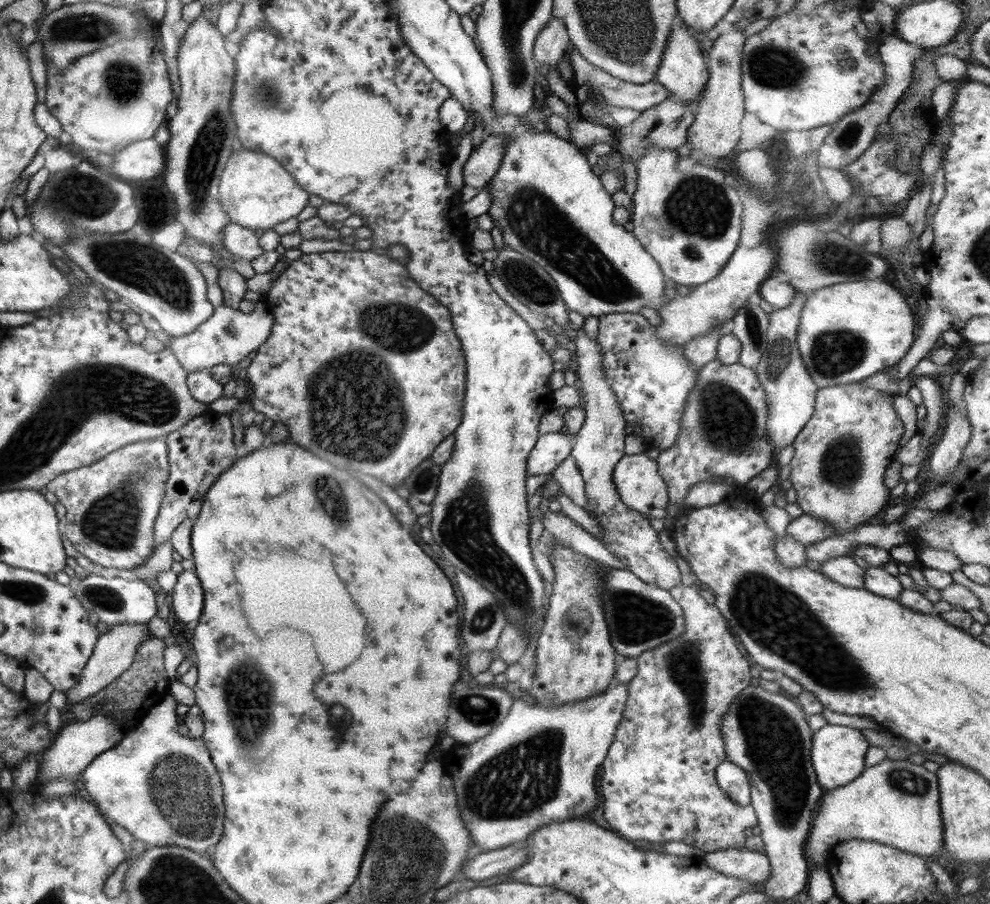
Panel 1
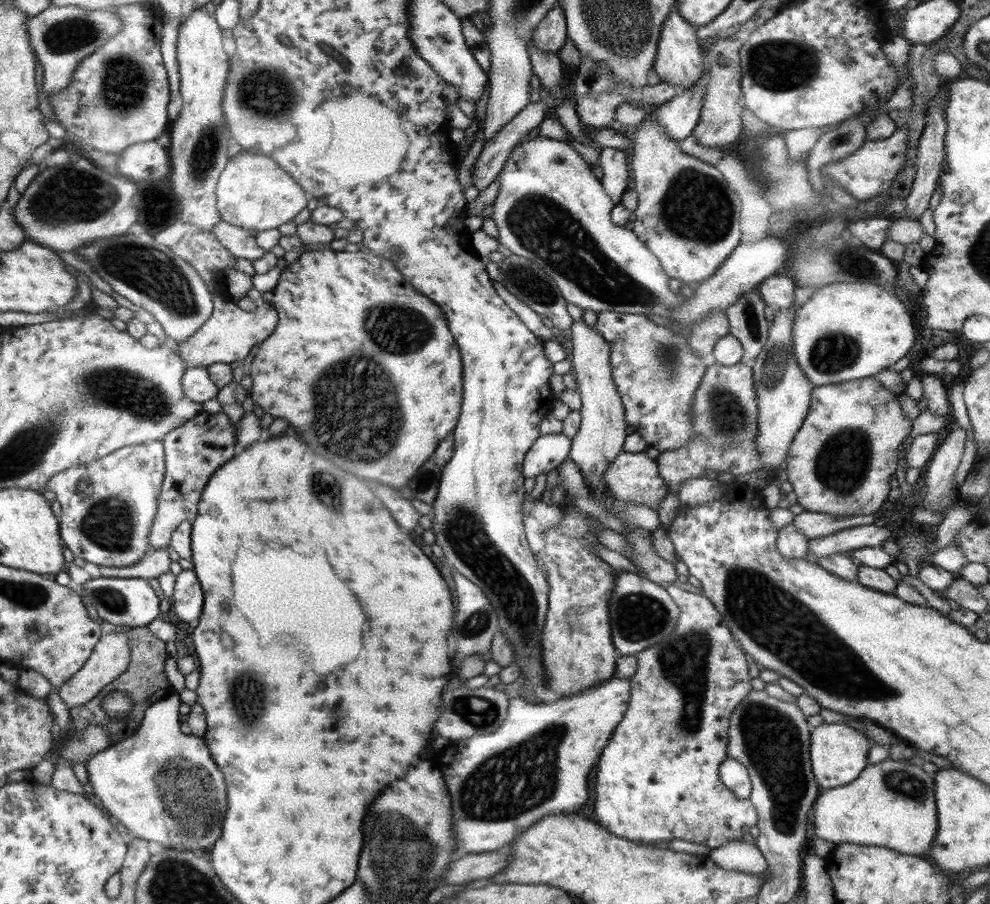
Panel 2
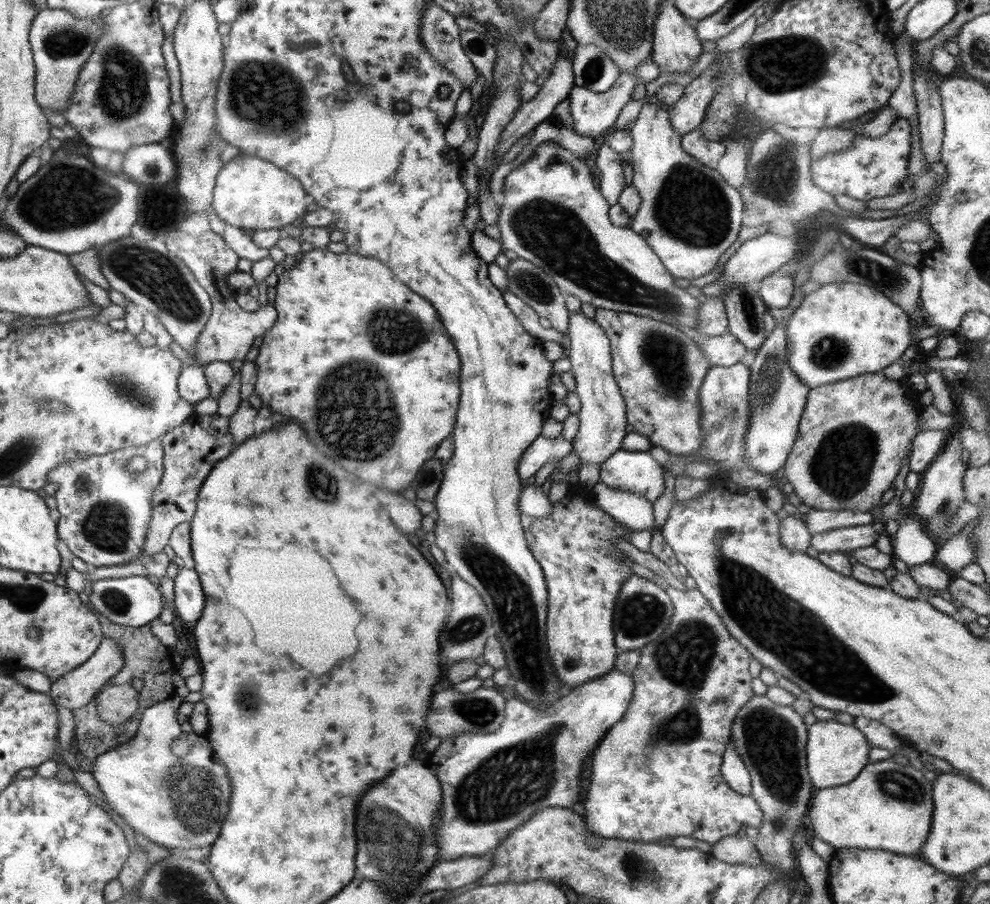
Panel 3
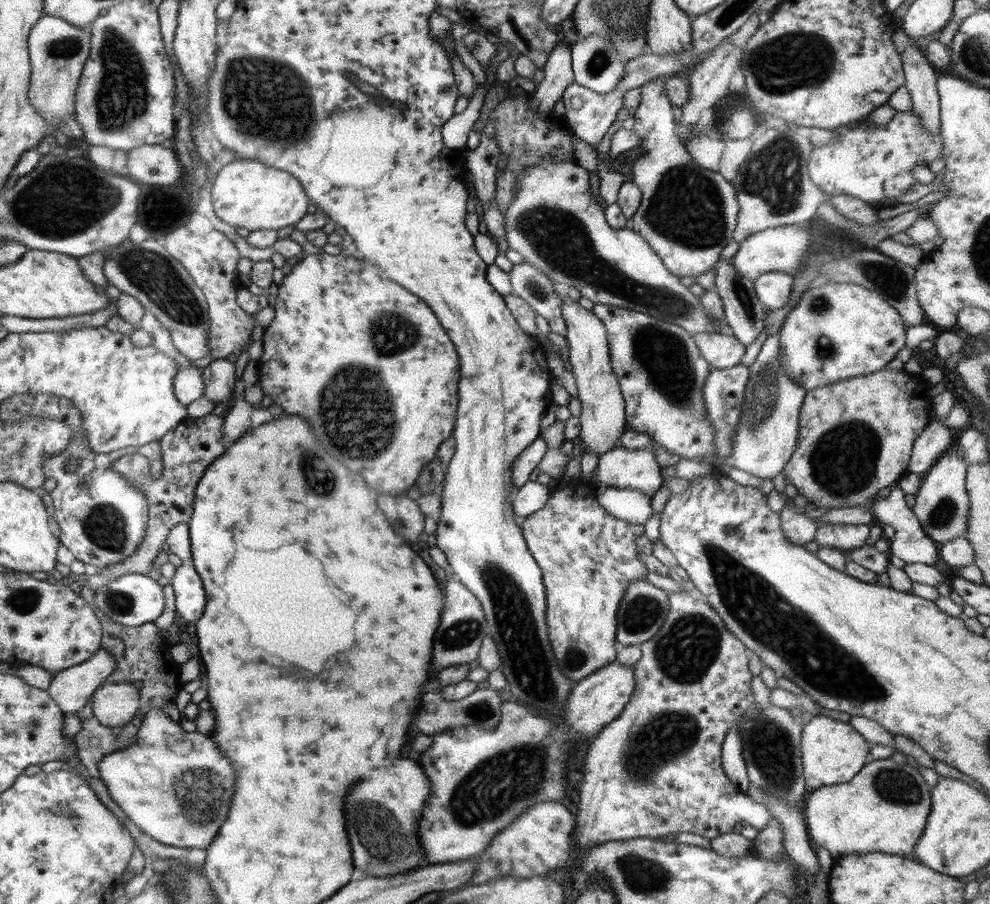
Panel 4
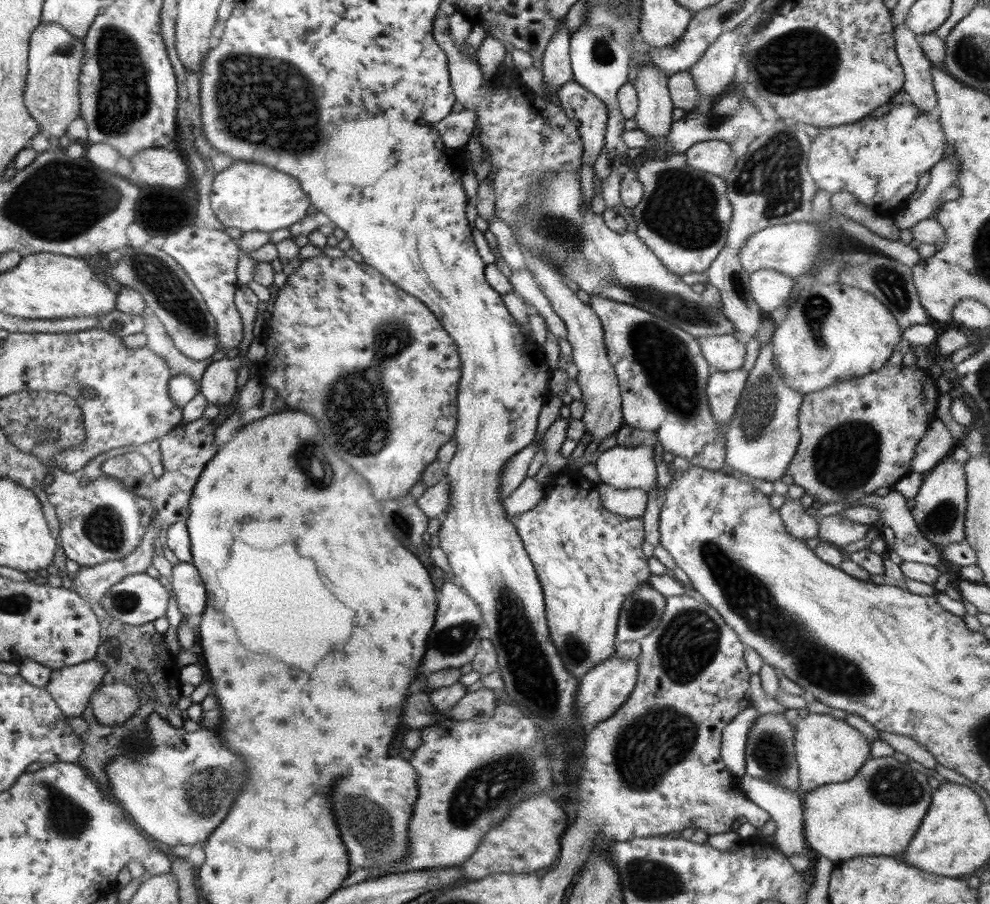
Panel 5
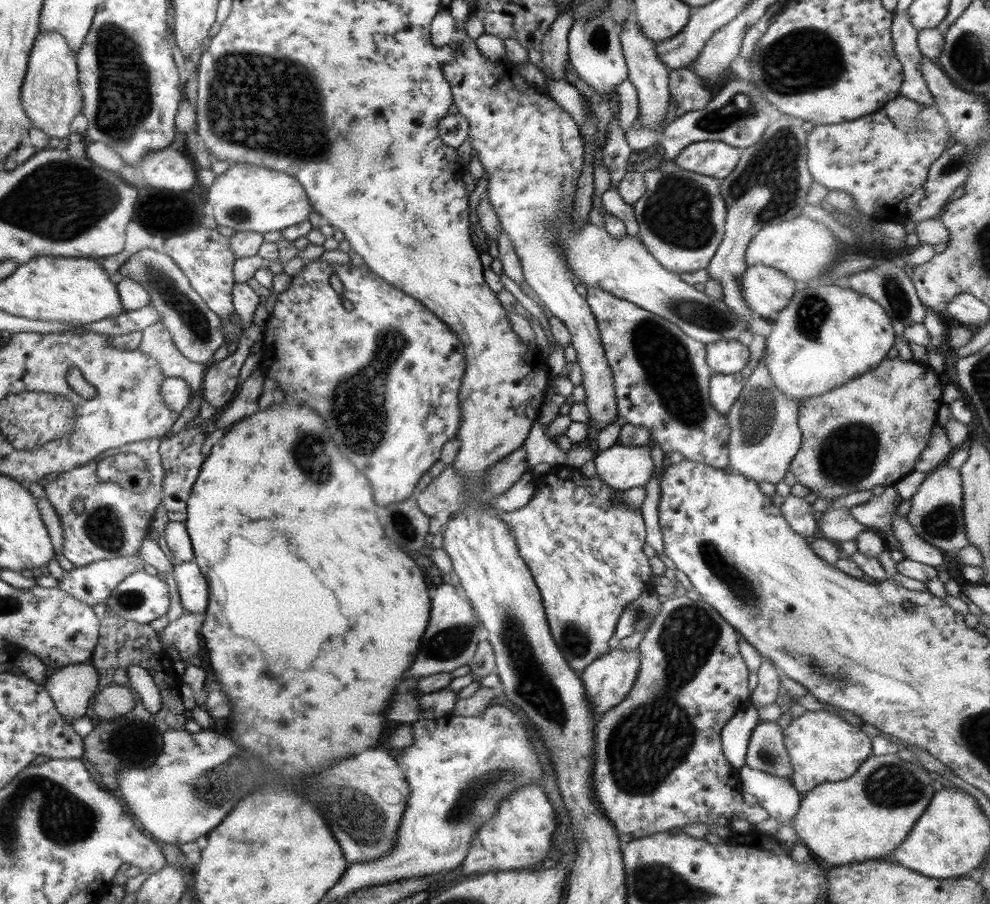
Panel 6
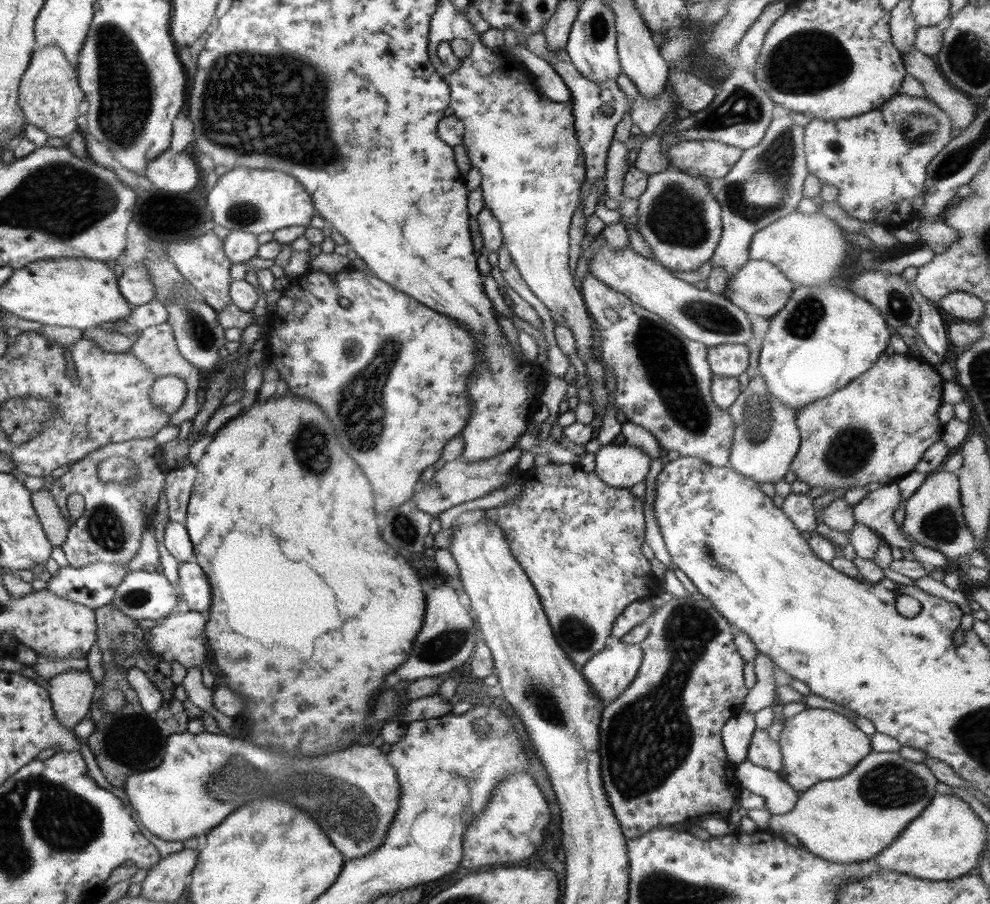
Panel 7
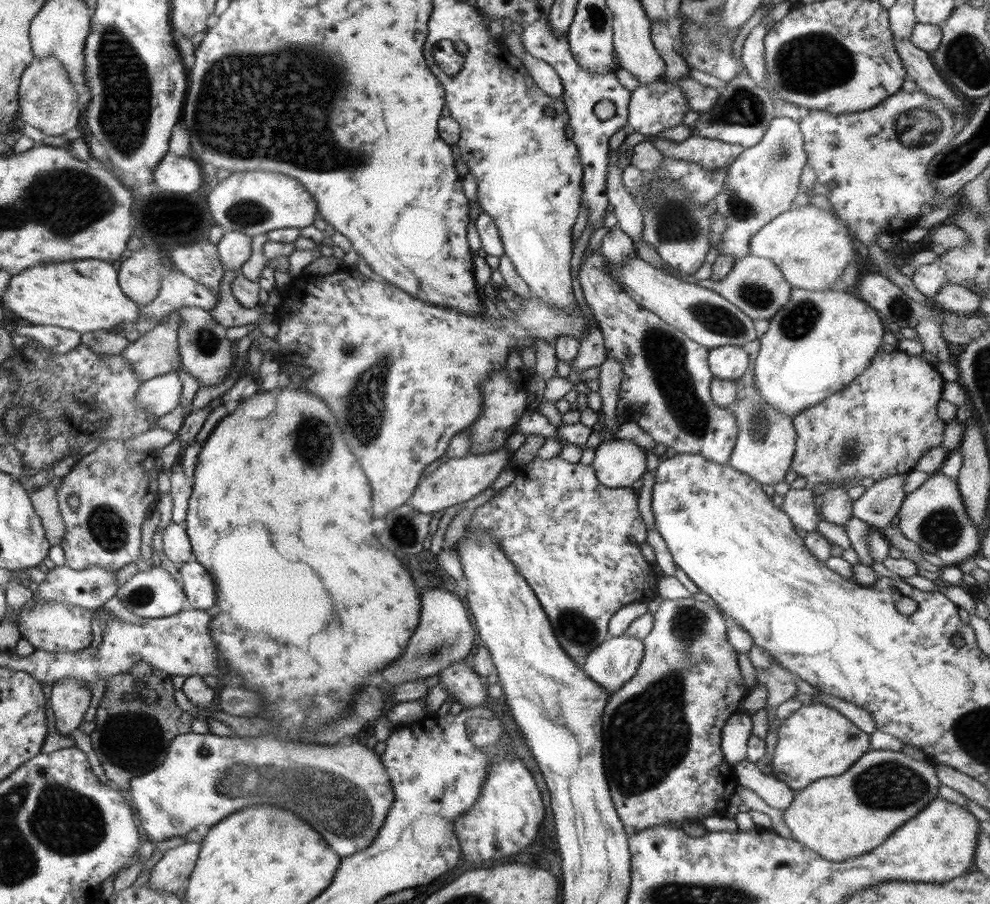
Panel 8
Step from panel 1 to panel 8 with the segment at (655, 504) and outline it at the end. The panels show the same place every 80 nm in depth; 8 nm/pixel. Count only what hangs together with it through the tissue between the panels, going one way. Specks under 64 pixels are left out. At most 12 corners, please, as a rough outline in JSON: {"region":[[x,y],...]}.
{"region":[[630,440],[595,448],[600,484],[625,488],[647,472],[647,454]]}

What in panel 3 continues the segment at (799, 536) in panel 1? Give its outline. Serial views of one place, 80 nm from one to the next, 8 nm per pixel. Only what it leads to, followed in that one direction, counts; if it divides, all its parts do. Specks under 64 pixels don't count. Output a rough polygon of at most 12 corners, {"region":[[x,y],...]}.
{"region":[[811,510],[804,516],[810,534],[871,525],[874,516],[858,511]]}

